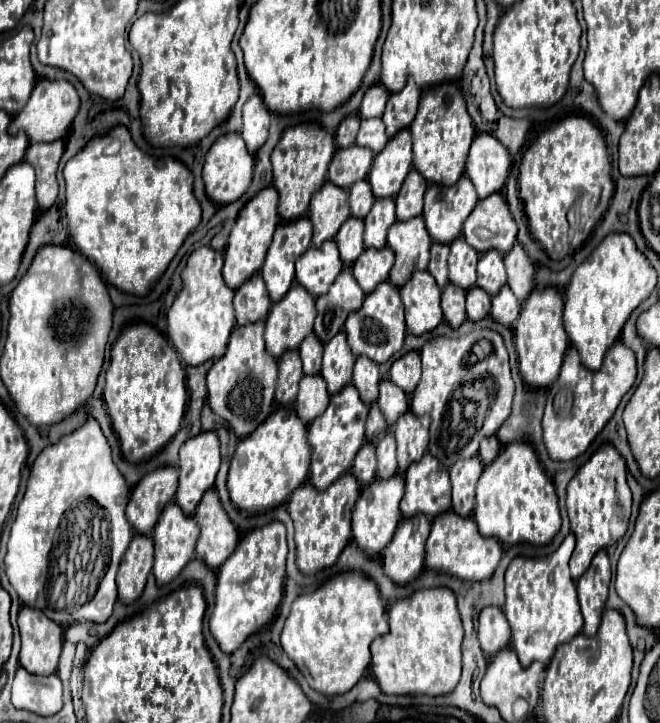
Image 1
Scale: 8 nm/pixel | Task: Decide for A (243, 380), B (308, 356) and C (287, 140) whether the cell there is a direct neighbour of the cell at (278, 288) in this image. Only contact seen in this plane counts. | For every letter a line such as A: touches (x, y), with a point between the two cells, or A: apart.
A: apart
B: apart
C: touches (294, 219)

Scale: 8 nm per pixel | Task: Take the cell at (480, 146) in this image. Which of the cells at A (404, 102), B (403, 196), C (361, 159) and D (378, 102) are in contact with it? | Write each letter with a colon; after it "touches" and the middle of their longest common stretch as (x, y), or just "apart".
A: apart
B: apart
C: apart
D: apart

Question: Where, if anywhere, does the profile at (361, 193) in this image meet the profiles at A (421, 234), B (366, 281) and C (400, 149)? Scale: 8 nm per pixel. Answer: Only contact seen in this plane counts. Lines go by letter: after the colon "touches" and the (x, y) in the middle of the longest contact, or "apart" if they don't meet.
A: apart
B: apart
C: touches (370, 188)

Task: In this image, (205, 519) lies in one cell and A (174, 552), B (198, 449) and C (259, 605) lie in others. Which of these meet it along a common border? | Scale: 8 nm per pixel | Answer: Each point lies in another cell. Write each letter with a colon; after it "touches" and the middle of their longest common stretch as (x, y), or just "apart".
A: touches (198, 535)
B: touches (200, 499)
C: touches (231, 554)

